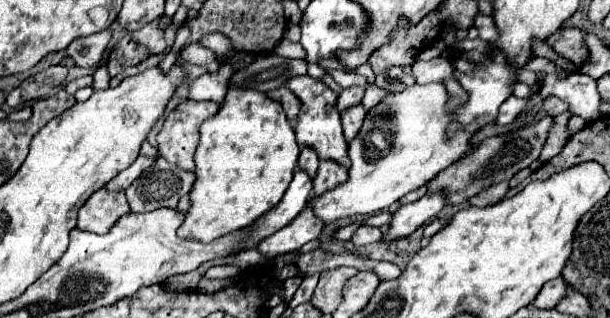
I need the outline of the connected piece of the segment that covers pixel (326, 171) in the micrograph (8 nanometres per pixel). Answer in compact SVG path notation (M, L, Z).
M322 159L314 177L314 195L320 195L332 189L332 185L338 185L340 181L346 181L346 179L348 179L348 169L344 165L332 159Z

